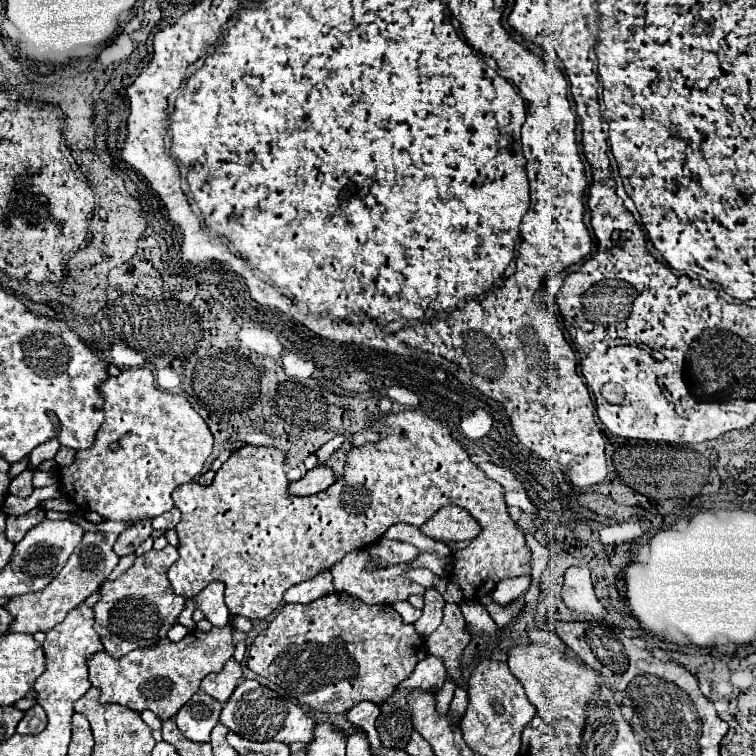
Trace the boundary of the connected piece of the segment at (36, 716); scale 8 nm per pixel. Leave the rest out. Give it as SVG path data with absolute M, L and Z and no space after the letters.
M35 705L33 709L25 711L25 717L17 725L17 733L19 735L37 735L45 729L45 725L47 725L47 715L39 705Z

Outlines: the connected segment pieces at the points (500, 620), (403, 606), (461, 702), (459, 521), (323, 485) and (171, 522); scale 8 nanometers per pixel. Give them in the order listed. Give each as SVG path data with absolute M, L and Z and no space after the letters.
M489 595L489 597L483 597L483 605L485 605L485 609L489 611L491 619L493 619L499 627L505 627L507 623L511 623L513 617L519 615L519 611L521 611L523 605L525 605L525 599L519 597L519 599L515 599L515 601L509 603L509 605L499 605L499 603L495 603L493 597Z
M399 601L399 603L395 603L393 607L401 613L401 617L403 617L407 623L415 623L415 621L421 617L421 611L417 611L413 605L407 605L407 601Z
M459 687L459 689L455 691L453 701L451 701L451 713L453 713L453 715L461 715L461 713L467 709L467 705L469 705L469 695L467 695L465 689Z
M443 507L439 509L421 531L431 539L451 539L451 541L471 541L481 529L479 523L463 507Z
M323 463L323 465L317 465L315 469L307 471L307 475L295 483L289 485L289 493L291 495L313 495L313 493L319 493L323 489L327 489L331 483L335 483L335 475L333 471Z
M173 507L171 511L167 511L167 513L151 519L151 523L153 523L153 529L167 531L167 529L175 529L175 525L179 523L179 519L181 519L181 511L177 507Z

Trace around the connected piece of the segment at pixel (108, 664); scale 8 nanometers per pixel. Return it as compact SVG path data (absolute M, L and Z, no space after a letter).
M211 627L207 633L195 629L179 643L161 639L155 649L135 649L121 657L121 661L99 651L89 659L89 681L93 687L101 689L99 701L103 703L125 705L137 713L149 709L155 711L161 721L171 719L195 695L195 691L199 691L201 679L209 673L219 673L233 657L235 645L231 633L231 627Z

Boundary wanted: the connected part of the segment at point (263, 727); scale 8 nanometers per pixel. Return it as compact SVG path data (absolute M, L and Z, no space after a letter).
M245 679L239 683L239 687L233 691L229 701L221 709L221 723L229 731L247 737L249 741L281 741L287 745L309 743L311 733L317 725L317 721L309 717L299 705L285 697L279 697L275 691L255 679Z

